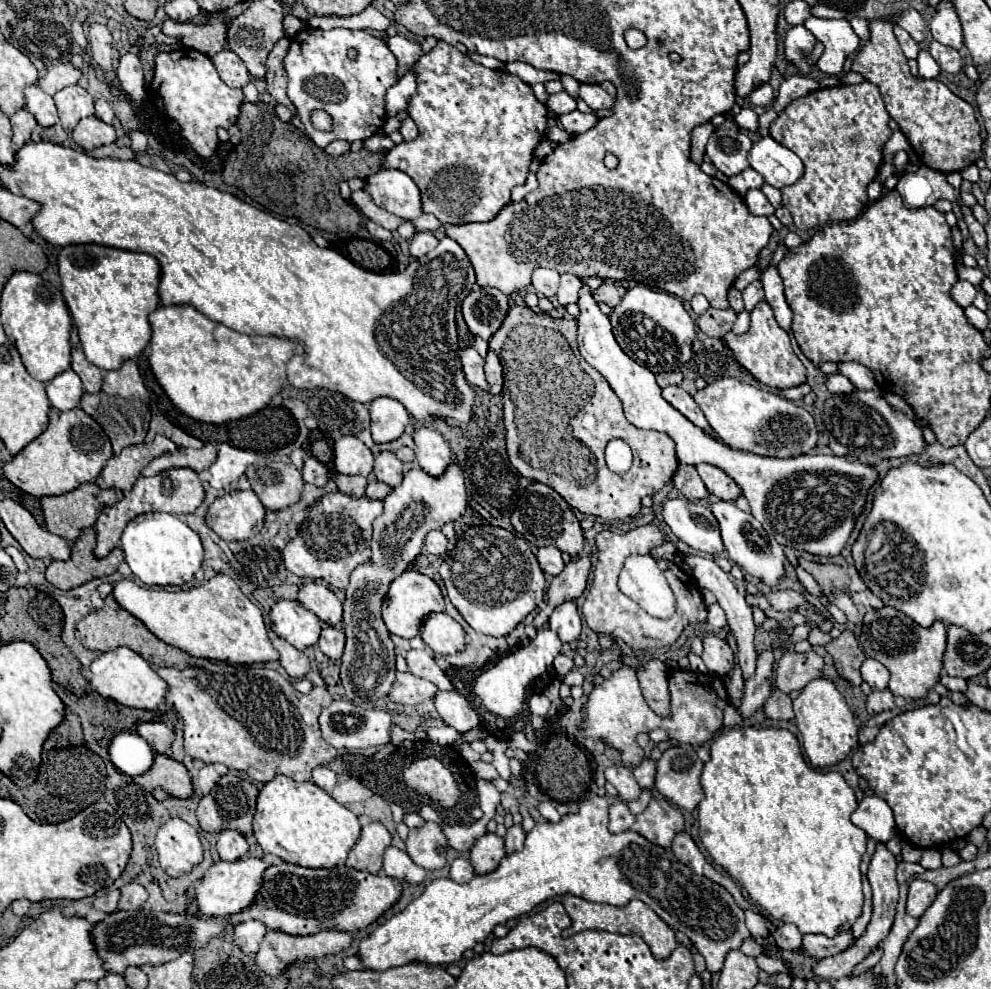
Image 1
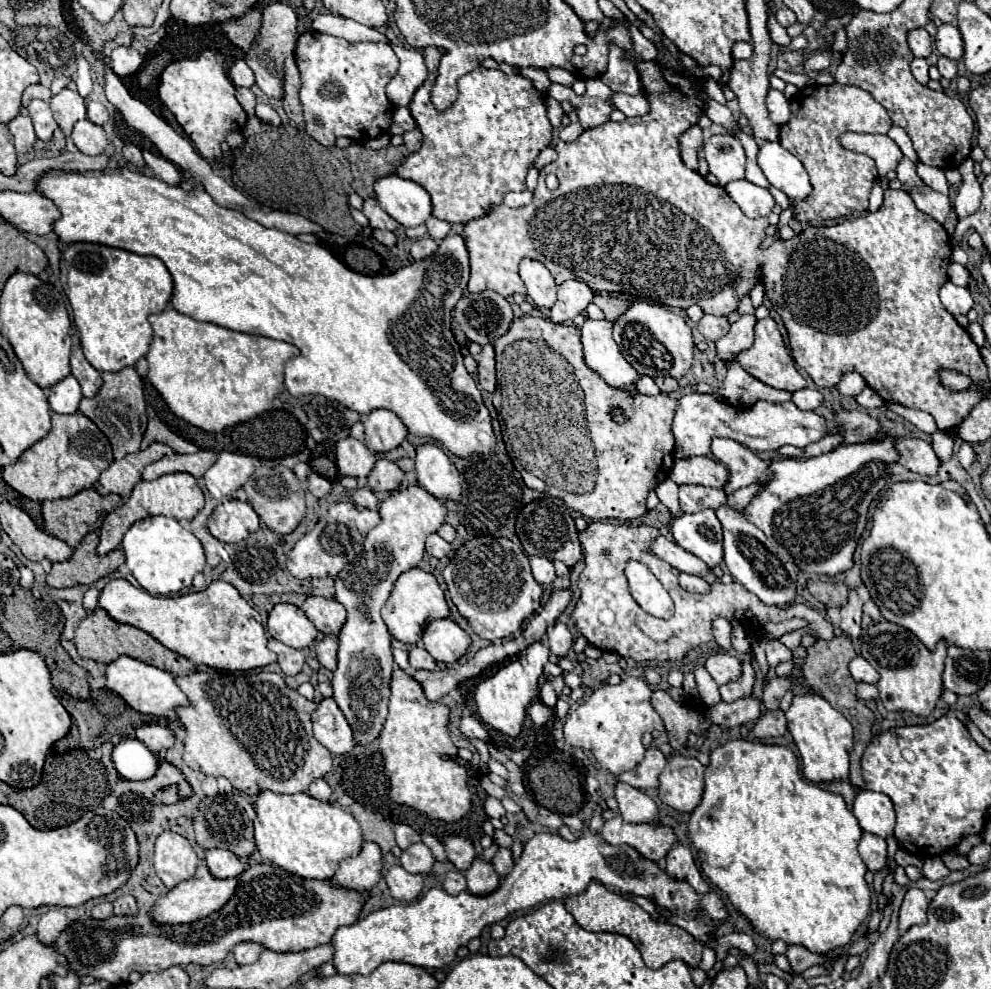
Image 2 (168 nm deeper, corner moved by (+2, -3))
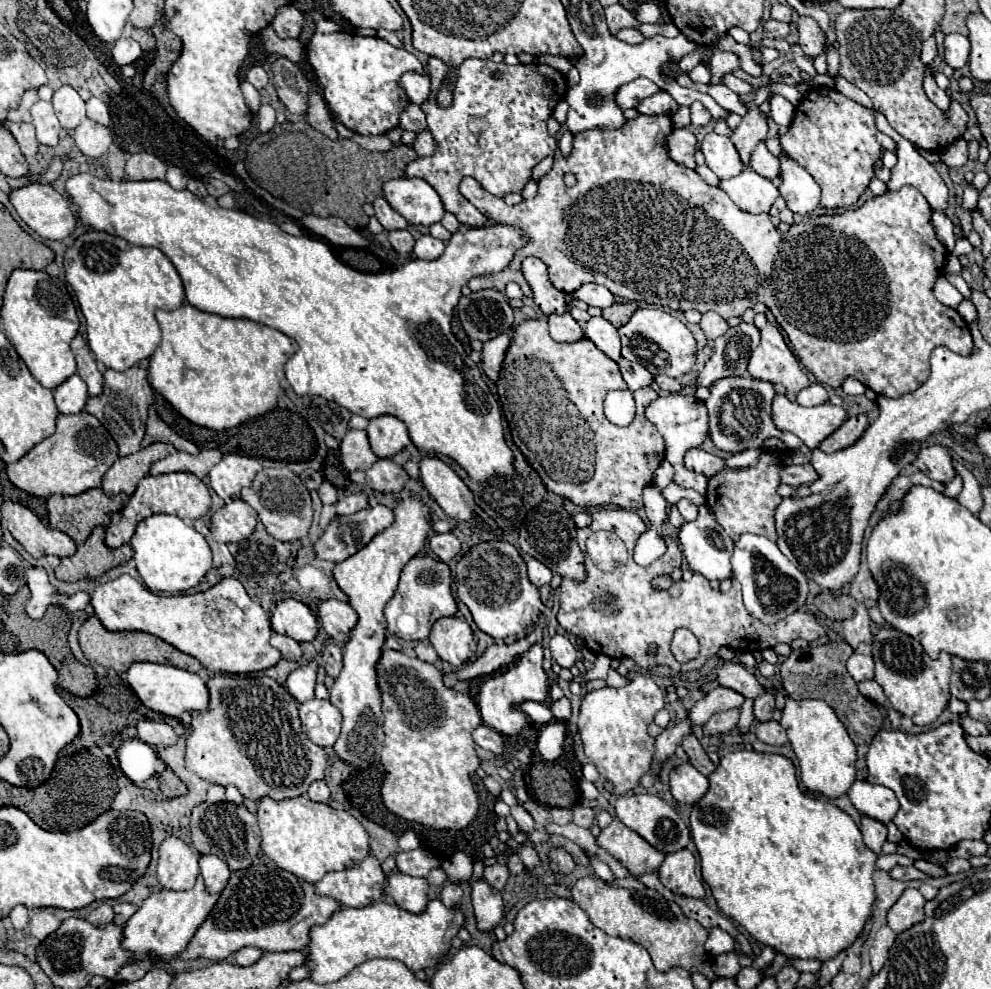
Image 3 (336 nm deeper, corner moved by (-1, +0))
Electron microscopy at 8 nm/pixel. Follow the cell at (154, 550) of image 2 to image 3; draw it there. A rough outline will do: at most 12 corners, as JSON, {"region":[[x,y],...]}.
{"region":[[154,514],[130,546],[152,592],[186,592],[212,566],[204,536]]}

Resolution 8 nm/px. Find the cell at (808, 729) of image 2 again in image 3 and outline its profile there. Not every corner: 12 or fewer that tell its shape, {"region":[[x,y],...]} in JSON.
{"region":[[788,696],[780,724],[804,786],[828,798],[856,780],[856,748],[824,700]]}

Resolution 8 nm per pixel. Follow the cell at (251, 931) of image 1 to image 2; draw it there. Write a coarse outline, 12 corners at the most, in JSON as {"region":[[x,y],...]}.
{"region":[[239,943],[233,949],[237,965],[259,959],[263,947],[257,943]]}

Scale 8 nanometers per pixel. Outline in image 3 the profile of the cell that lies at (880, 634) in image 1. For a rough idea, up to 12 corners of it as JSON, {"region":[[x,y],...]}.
{"region":[[882,626],[874,680],[918,726],[948,706],[948,652]]}

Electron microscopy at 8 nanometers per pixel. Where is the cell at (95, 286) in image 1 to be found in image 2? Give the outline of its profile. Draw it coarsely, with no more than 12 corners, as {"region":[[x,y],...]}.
{"region":[[71,243],[61,285],[97,371],[145,357],[173,277],[159,257]]}

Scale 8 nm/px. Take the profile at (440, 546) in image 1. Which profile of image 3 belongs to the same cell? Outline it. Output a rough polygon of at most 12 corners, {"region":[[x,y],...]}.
{"region":[[434,534],[430,550],[442,562],[460,552],[454,534]]}

